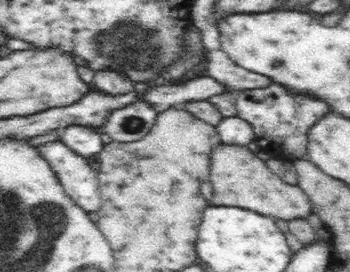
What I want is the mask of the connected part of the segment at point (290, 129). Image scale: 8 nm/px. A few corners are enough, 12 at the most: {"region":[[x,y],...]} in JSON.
{"region":[[275,84],[238,92],[236,116],[255,143],[307,159],[311,129],[330,109]]}

